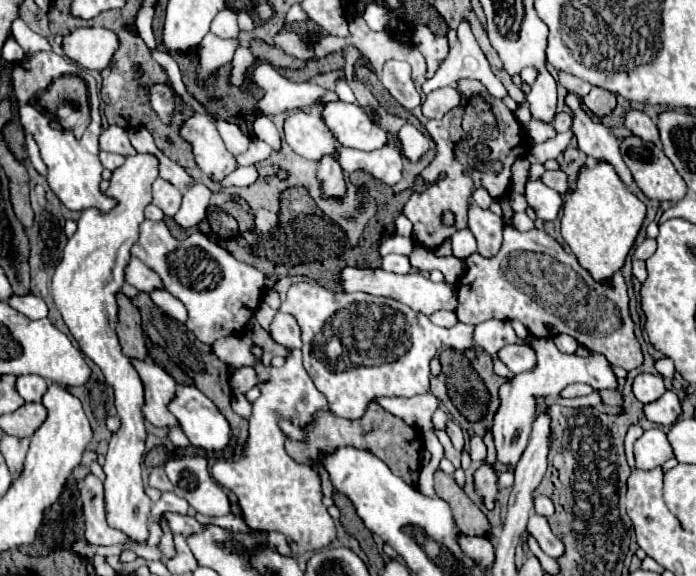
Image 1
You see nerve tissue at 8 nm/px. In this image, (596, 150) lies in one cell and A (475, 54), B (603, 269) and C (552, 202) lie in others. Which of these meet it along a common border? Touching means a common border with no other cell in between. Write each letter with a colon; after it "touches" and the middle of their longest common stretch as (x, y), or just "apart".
A: apart
B: touches (613, 167)
C: apart

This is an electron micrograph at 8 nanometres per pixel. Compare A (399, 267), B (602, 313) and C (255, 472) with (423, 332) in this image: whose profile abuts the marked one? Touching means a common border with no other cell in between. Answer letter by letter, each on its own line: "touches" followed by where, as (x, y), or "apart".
A: apart
B: touches (465, 323)
C: touches (312, 379)

